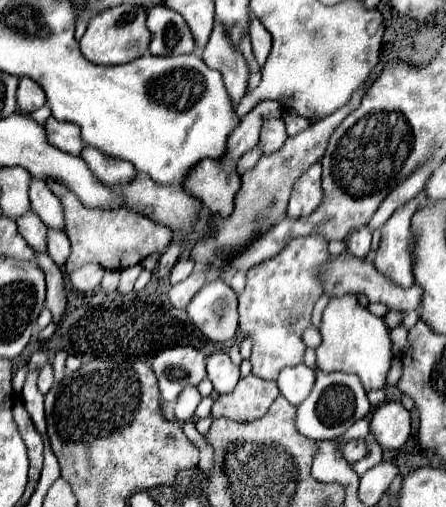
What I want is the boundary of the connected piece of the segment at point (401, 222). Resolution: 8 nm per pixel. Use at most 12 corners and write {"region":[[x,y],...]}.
{"region":[[420,193],[382,227],[374,267],[412,287],[410,217],[430,199]]}

